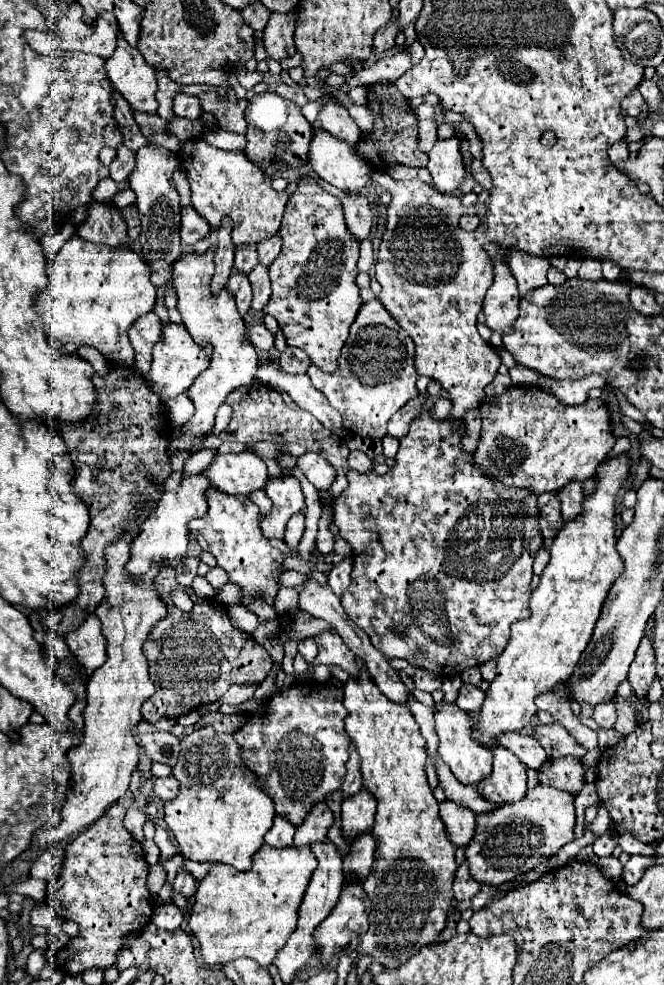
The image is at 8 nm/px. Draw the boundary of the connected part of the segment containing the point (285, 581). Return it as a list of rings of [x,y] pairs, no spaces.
[[[291,570],[283,572],[283,574],[281,574],[281,586],[293,586],[293,588],[301,588],[301,582],[305,582],[305,578],[299,578],[299,576],[301,576],[301,574],[291,572]]]

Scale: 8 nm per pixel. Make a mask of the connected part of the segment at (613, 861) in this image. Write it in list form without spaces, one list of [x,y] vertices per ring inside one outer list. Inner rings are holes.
[[[613,856],[601,857],[597,863],[603,875],[613,882],[617,882],[622,874],[623,865],[618,858]]]

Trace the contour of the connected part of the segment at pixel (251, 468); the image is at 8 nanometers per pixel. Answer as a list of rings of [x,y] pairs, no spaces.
[[[219,454],[205,470],[211,484],[229,496],[249,496],[269,480],[265,462],[251,454]]]

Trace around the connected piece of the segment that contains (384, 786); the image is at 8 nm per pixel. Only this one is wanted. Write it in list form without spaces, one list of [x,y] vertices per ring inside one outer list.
[[[361,668],[361,676],[357,680],[349,678],[343,686],[345,692],[345,708],[349,710],[345,718],[345,732],[357,746],[361,754],[361,776],[365,778],[365,790],[377,800],[377,814],[373,826],[373,838],[377,844],[375,864],[369,878],[363,882],[363,890],[371,902],[369,914],[369,930],[357,940],[351,942],[349,948],[361,956],[371,956],[373,962],[379,962],[383,968],[395,968],[405,964],[419,948],[437,942],[439,932],[447,922],[447,908],[453,900],[451,886],[457,872],[455,864],[455,846],[449,842],[445,834],[445,824],[439,816],[439,802],[433,796],[431,786],[425,776],[425,738],[419,732],[419,724],[415,722],[409,708],[387,700],[371,680],[365,668]]]

